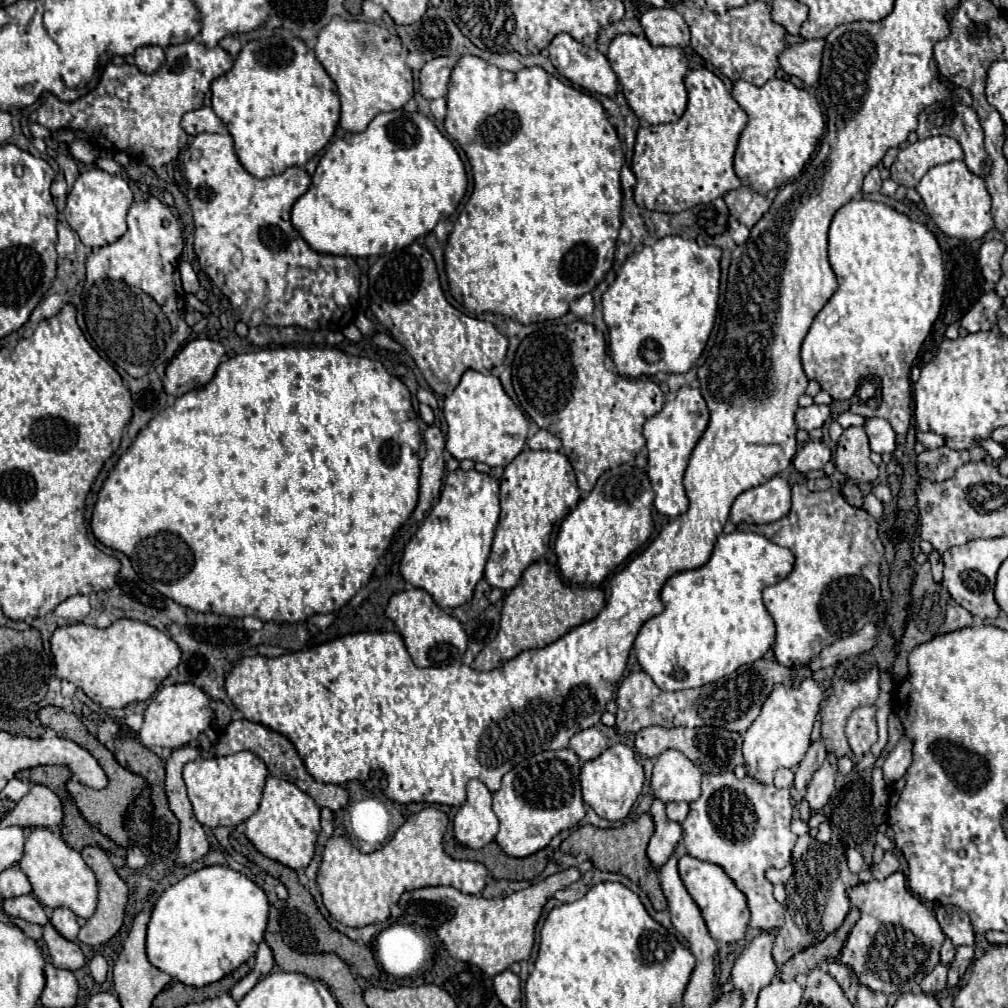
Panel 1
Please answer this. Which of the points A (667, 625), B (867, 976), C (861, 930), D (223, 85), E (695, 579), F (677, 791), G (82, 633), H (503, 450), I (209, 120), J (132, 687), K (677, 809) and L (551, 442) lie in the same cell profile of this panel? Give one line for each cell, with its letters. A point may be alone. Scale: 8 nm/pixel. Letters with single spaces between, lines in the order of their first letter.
A E
B C
D
F
G J
H
I
K
L

